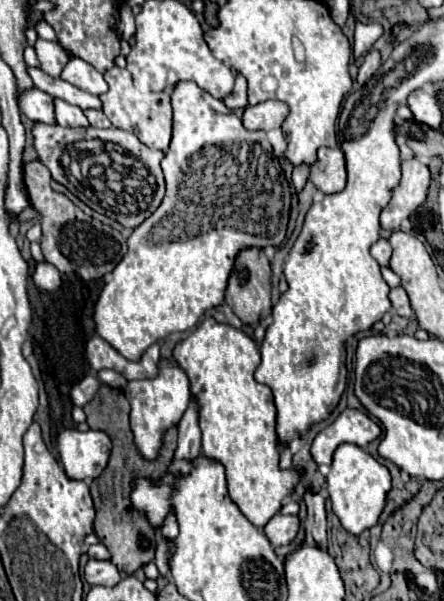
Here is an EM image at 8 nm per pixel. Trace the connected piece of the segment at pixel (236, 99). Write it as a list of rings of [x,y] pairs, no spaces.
[[[239,73],[235,77],[235,89],[233,93],[225,99],[225,105],[229,109],[237,109],[237,107],[247,107],[247,81],[245,77]]]

